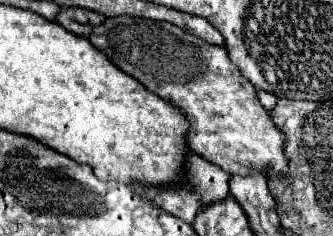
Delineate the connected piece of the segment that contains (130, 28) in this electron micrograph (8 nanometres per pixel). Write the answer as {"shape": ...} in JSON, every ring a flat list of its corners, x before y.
{"shape":[[134,16,106,18,100,26,92,28,88,40,104,52,114,66,136,78,150,92,166,102,172,98,172,106,188,118,190,128,186,142,192,152,228,174,244,174,248,168,266,172,268,166,276,172,286,172,284,136,274,128,268,110,260,106,256,88,228,60,226,48,210,46,170,22]]}

